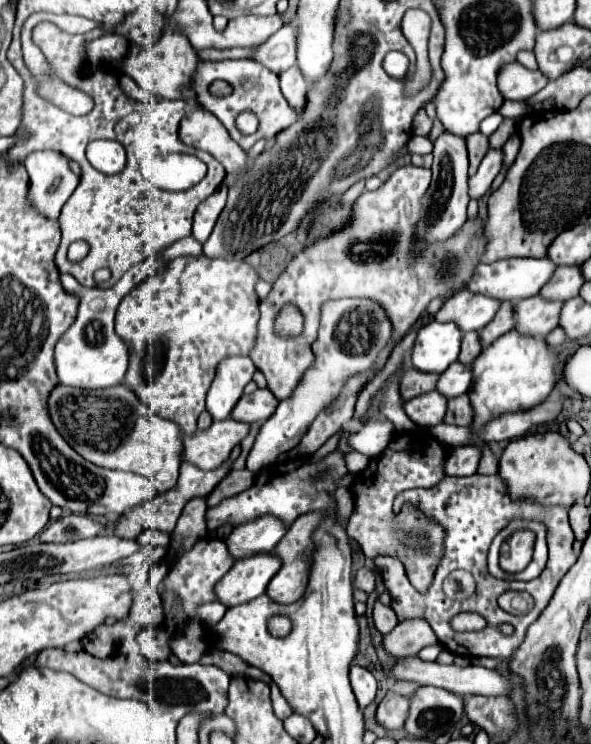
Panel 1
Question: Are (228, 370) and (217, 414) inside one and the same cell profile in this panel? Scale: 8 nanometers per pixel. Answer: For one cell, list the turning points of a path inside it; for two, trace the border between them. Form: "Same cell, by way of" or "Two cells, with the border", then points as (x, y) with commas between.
Same cell, by way of (217, 413)

